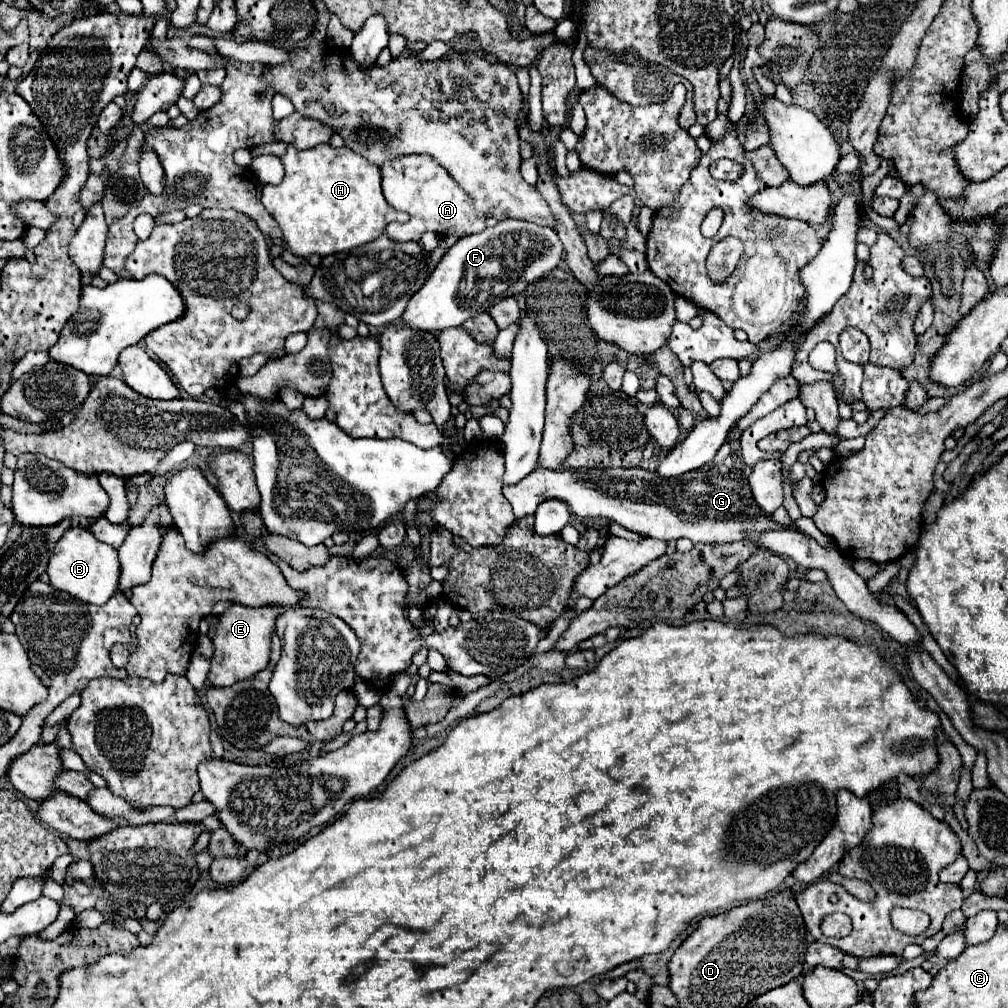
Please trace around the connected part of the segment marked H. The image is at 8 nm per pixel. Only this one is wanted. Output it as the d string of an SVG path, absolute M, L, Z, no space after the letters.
M288 145L286 153L280 157L284 165L284 179L278 185L264 185L262 189L262 203L266 211L278 221L284 247L296 257L310 257L312 253L318 255L332 255L338 251L352 251L356 247L362 247L374 239L378 239L384 231L384 227L392 221L406 223L408 215L402 211L396 211L390 207L382 195L382 179L380 169L372 163L368 163L364 157L356 155L354 151L346 151L346 147L334 149L330 145L316 145L312 149L300 151L292 145Z

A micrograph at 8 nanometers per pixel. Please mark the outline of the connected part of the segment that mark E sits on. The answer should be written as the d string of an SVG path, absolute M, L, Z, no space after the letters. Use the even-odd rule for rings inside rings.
M232 603L222 615L220 623L216 625L216 637L214 643L214 655L212 655L212 667L208 673L208 681L218 687L230 687L236 681L244 681L252 677L254 673L262 671L270 661L272 651L272 633L274 633L274 621L284 611L280 605L266 605L266 607L242 607L240 603Z

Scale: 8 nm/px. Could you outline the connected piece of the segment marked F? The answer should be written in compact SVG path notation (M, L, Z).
M504 219L480 233L460 237L440 259L426 283L410 297L404 321L422 331L460 327L466 319L488 311L506 297L518 297L524 289L548 275L562 261L562 243L554 229L522 219Z

